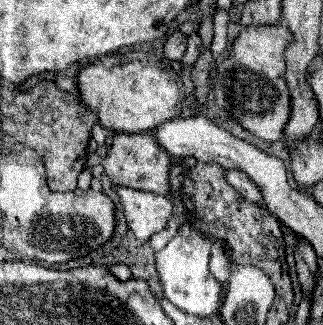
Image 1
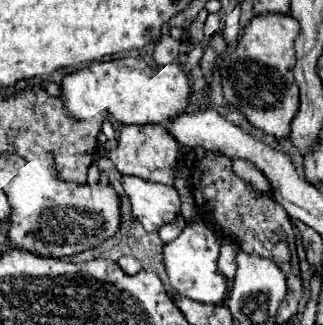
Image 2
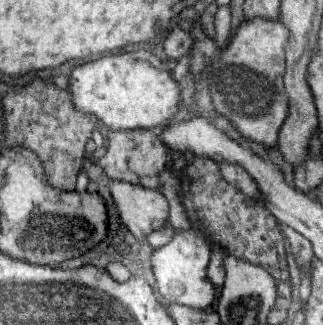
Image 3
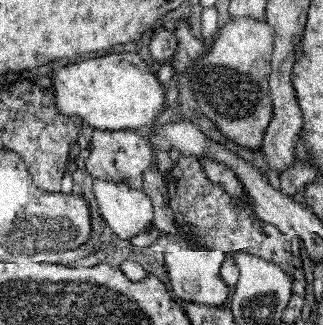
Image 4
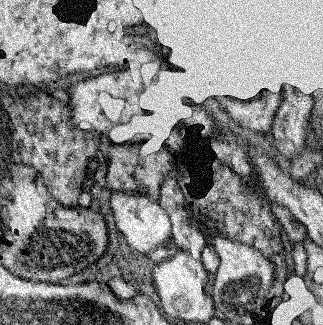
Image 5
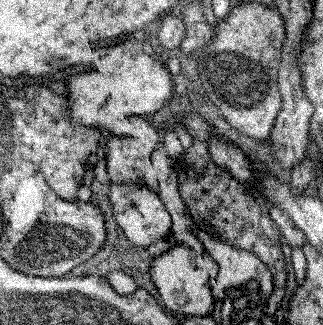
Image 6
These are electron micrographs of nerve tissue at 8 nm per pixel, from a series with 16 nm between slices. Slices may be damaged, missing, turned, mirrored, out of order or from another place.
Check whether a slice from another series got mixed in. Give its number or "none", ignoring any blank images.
none

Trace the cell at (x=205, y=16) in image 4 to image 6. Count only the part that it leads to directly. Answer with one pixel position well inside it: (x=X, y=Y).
(x=222, y=4)

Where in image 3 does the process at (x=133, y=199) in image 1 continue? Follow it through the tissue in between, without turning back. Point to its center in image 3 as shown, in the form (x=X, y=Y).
(x=142, y=210)

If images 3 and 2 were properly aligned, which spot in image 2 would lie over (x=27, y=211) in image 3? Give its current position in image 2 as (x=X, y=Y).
(x=37, y=204)

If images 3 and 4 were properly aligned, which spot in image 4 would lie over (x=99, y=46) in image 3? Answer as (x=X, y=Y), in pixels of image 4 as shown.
(x=84, y=48)

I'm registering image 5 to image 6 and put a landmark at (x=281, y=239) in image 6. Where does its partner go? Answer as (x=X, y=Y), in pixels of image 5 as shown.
(x=281, y=232)

